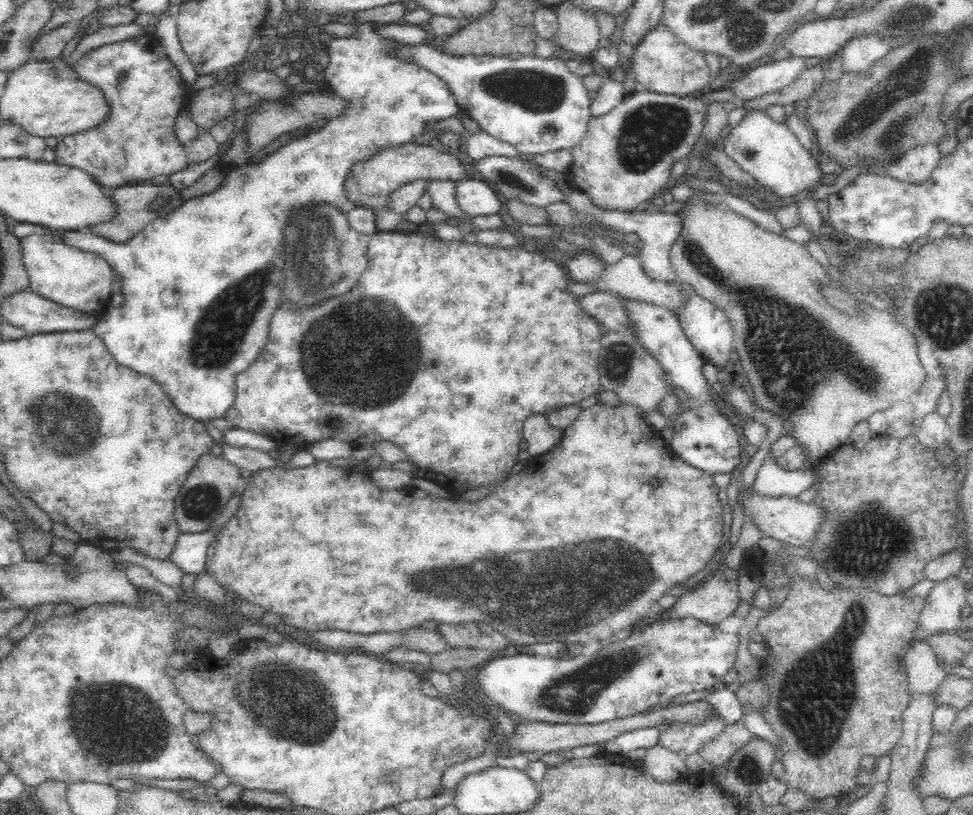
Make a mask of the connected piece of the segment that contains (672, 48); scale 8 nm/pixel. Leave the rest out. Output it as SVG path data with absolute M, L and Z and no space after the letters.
M660 25L645 36L644 42L635 50L625 70L637 82L639 88L659 94L698 94L710 81L709 68L704 54L688 48L676 35Z

